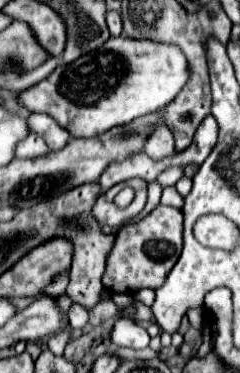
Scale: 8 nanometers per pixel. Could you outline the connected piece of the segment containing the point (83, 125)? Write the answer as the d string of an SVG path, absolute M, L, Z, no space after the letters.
M117 36L71 64L59 64L45 80L21 92L19 102L31 112L53 116L71 136L87 138L165 108L187 78L191 70L179 46Z

